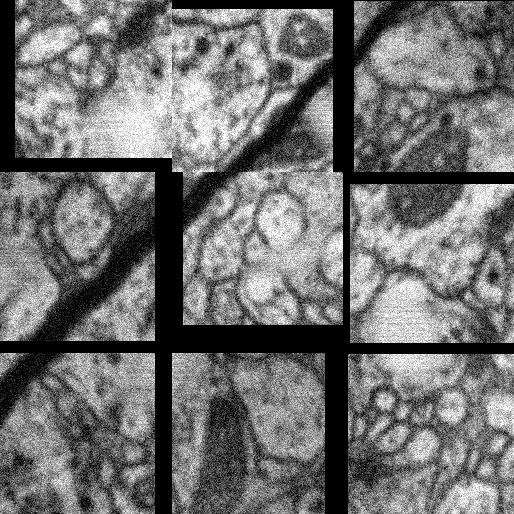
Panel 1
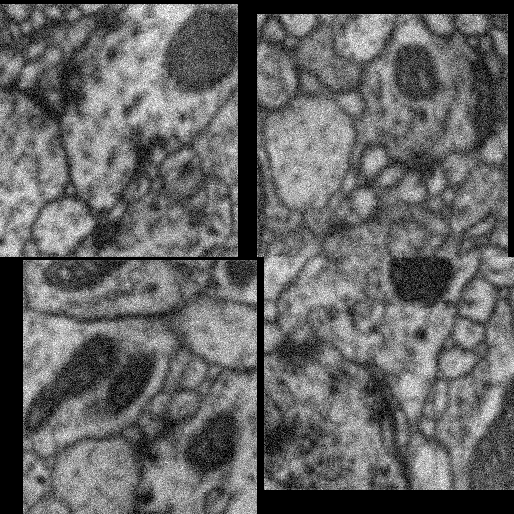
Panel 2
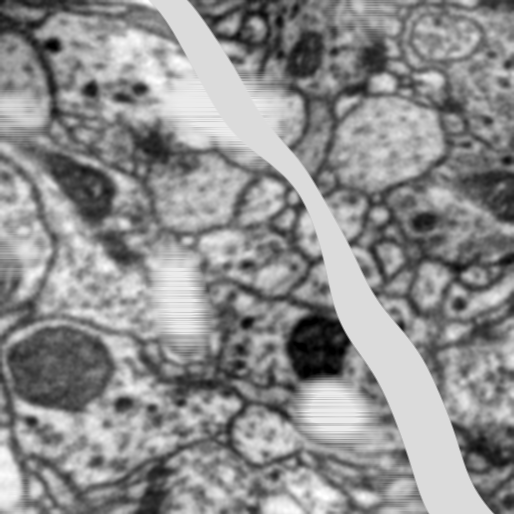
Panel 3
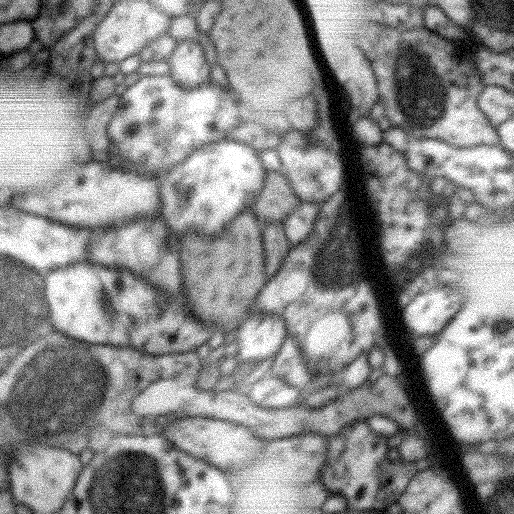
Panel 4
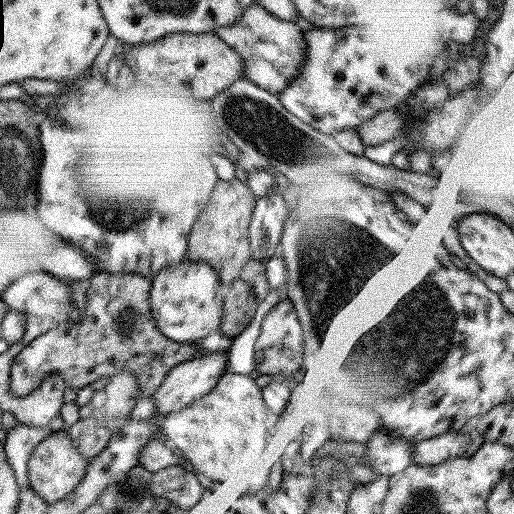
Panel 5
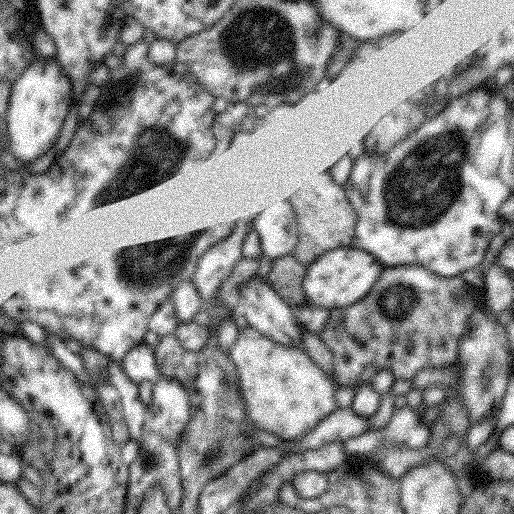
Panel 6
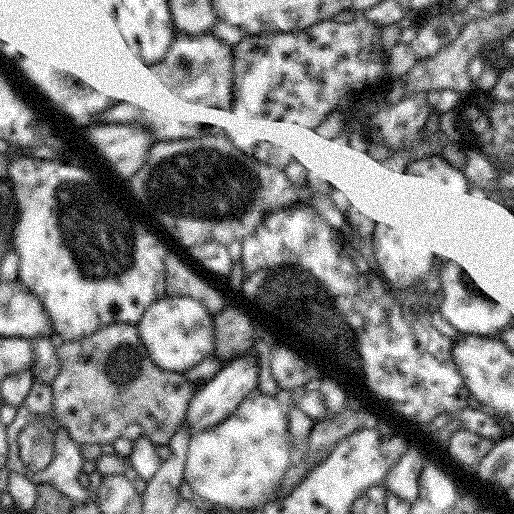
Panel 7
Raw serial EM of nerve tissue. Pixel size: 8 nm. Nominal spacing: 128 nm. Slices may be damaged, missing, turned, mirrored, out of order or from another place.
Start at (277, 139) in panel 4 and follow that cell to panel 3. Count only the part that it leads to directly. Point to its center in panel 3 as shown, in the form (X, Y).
(314, 42)

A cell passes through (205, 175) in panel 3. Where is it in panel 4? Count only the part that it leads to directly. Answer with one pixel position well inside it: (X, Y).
(227, 280)

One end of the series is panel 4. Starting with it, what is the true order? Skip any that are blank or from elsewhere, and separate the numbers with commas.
4, 5, 7, 6, 1, 2, 3

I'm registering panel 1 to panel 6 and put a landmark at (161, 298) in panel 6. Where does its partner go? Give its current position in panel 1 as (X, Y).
(139, 328)

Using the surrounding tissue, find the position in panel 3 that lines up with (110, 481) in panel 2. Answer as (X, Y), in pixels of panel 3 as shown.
(195, 182)

